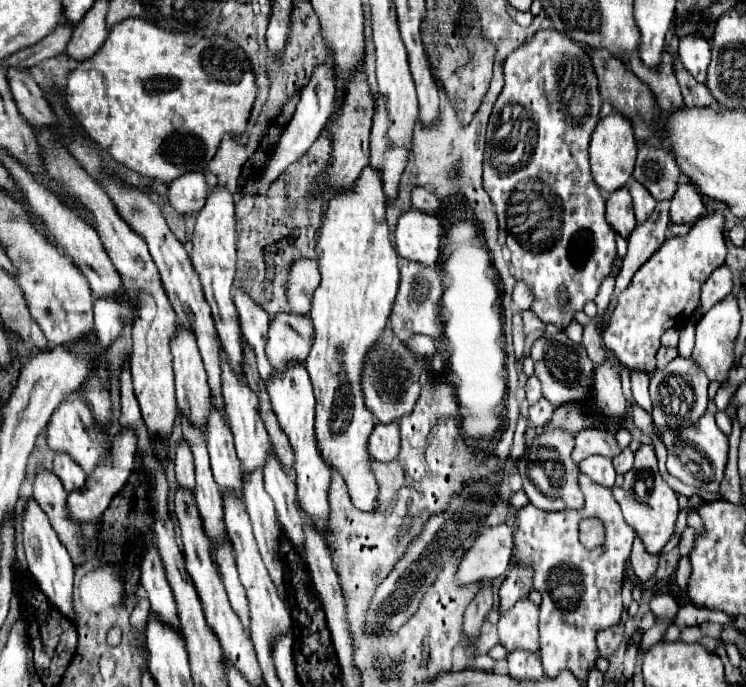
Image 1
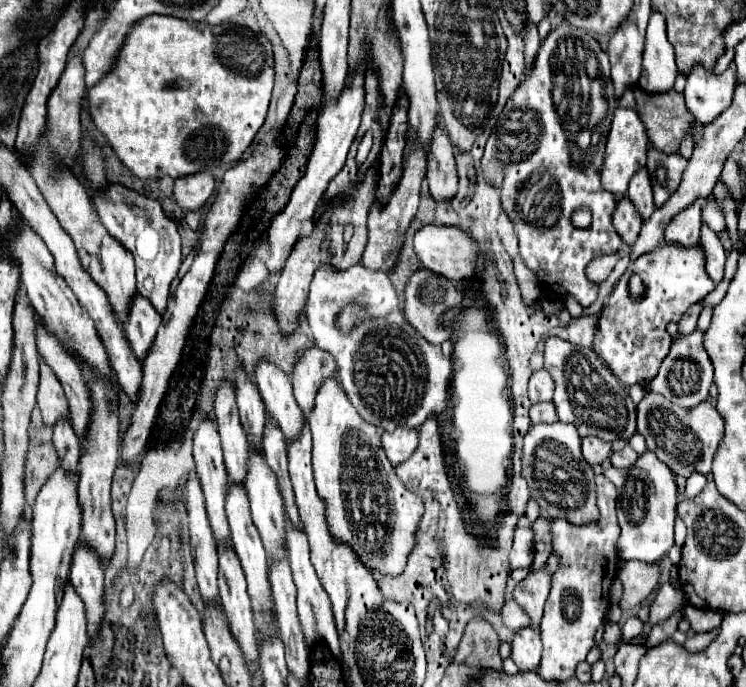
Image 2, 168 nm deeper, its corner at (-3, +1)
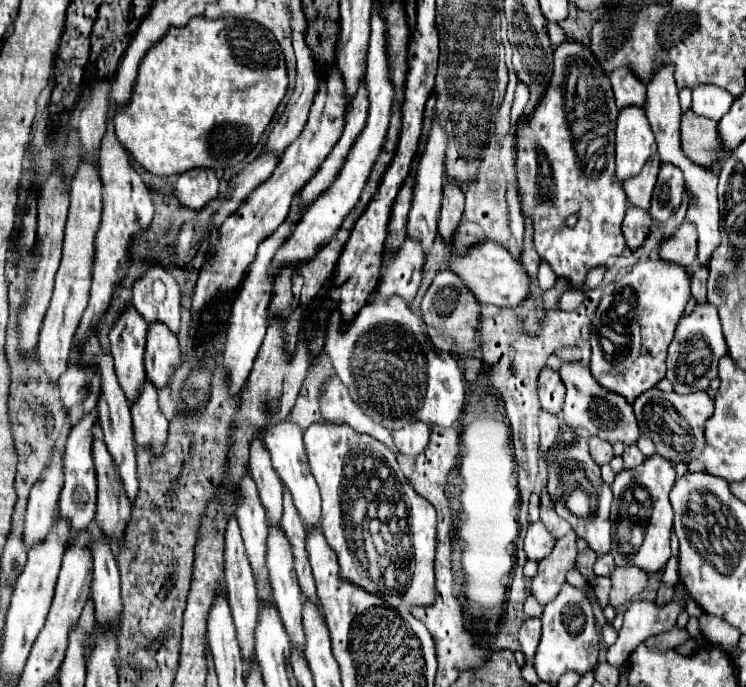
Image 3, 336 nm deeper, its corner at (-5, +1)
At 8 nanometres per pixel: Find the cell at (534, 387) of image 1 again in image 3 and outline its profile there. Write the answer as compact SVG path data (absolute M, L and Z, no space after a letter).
M543 368L537 378L537 390L539 390L541 406L553 414L559 414L563 404L563 394L565 394L565 386L559 374L551 368Z

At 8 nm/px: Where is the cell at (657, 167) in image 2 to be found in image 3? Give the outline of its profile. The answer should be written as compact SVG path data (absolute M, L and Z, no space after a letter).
M663 162L659 176L657 176L657 184L653 190L653 200L651 200L651 218L657 222L667 222L675 210L681 204L681 194L683 194L683 172L673 166Z

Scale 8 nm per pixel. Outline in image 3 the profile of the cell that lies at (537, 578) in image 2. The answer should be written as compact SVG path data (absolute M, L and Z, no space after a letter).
M571 532L555 544L553 552L547 558L539 562L537 576L531 580L531 596L537 598L541 606L545 606L559 594L567 570L575 566L575 556L577 546L575 546L575 534Z

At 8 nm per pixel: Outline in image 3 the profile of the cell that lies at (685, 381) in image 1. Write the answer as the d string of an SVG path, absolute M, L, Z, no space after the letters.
M711 304L695 306L695 310L679 320L673 342L669 344L667 356L667 380L673 384L677 394L693 394L699 390L707 390L709 382L717 376L717 362L727 352L725 338L721 332L721 322L717 310Z

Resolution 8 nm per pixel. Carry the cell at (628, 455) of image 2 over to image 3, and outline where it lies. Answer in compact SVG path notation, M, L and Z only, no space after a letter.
M627 446L627 448L625 448L625 452L623 452L625 468L635 468L635 466L639 466L643 460L645 460L645 456L639 452L637 446Z

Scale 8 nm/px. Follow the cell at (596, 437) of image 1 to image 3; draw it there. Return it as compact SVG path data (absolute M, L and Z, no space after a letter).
M591 438L589 440L589 450L591 450L591 458L599 464L599 466L603 466L603 464L607 464L611 458L613 458L613 448L611 448L611 444L609 442L605 442L605 440L601 440L601 438Z

